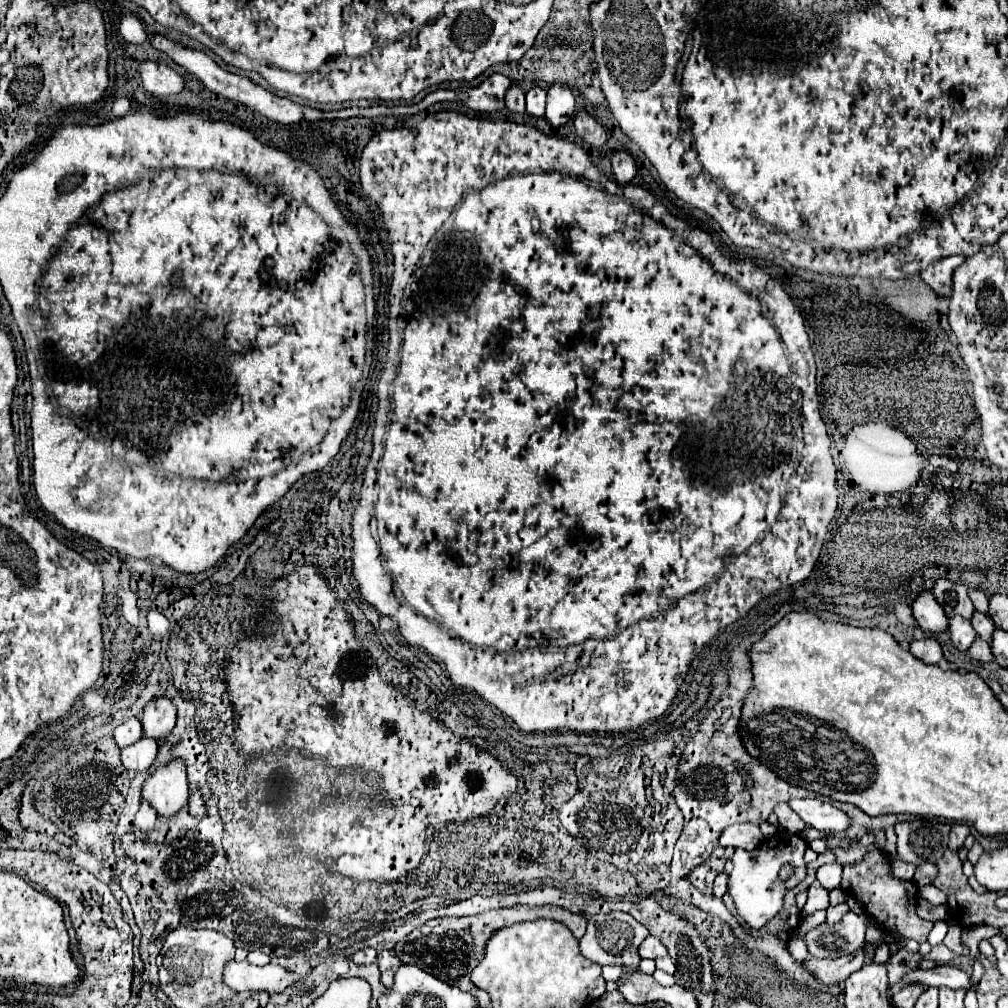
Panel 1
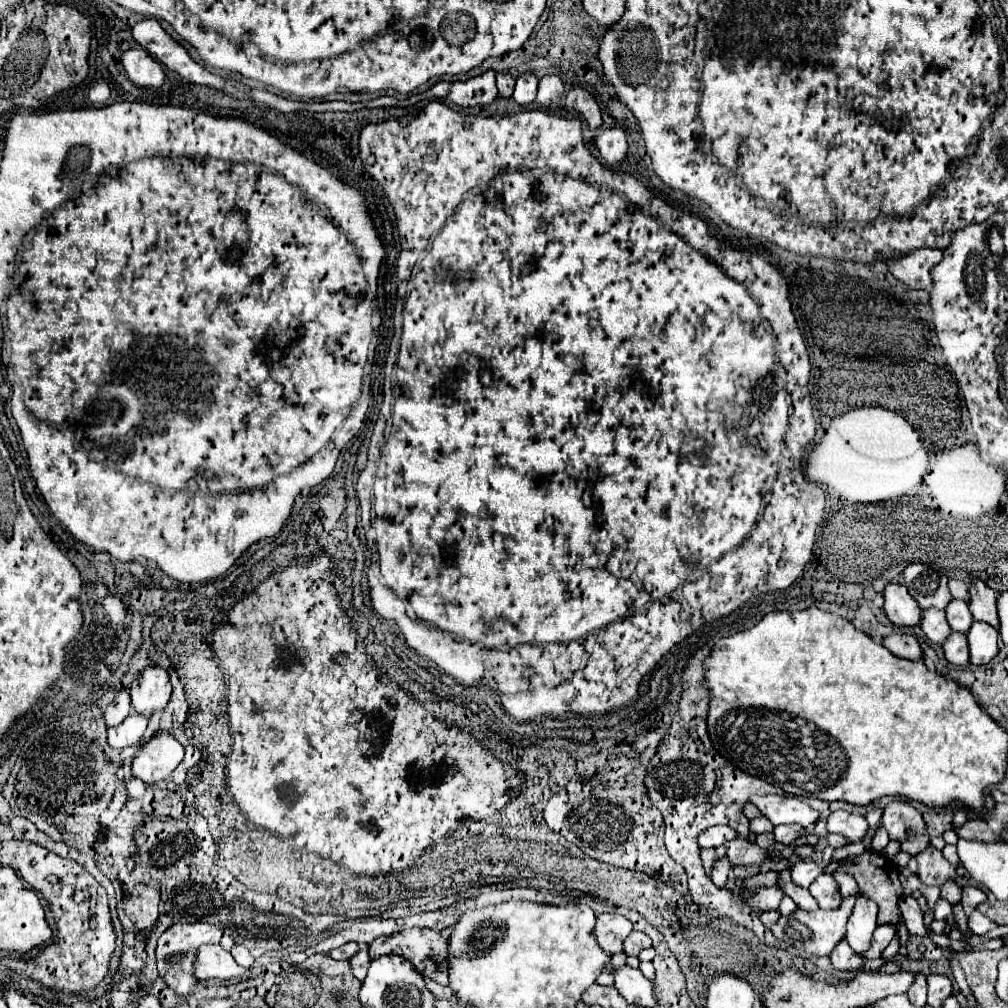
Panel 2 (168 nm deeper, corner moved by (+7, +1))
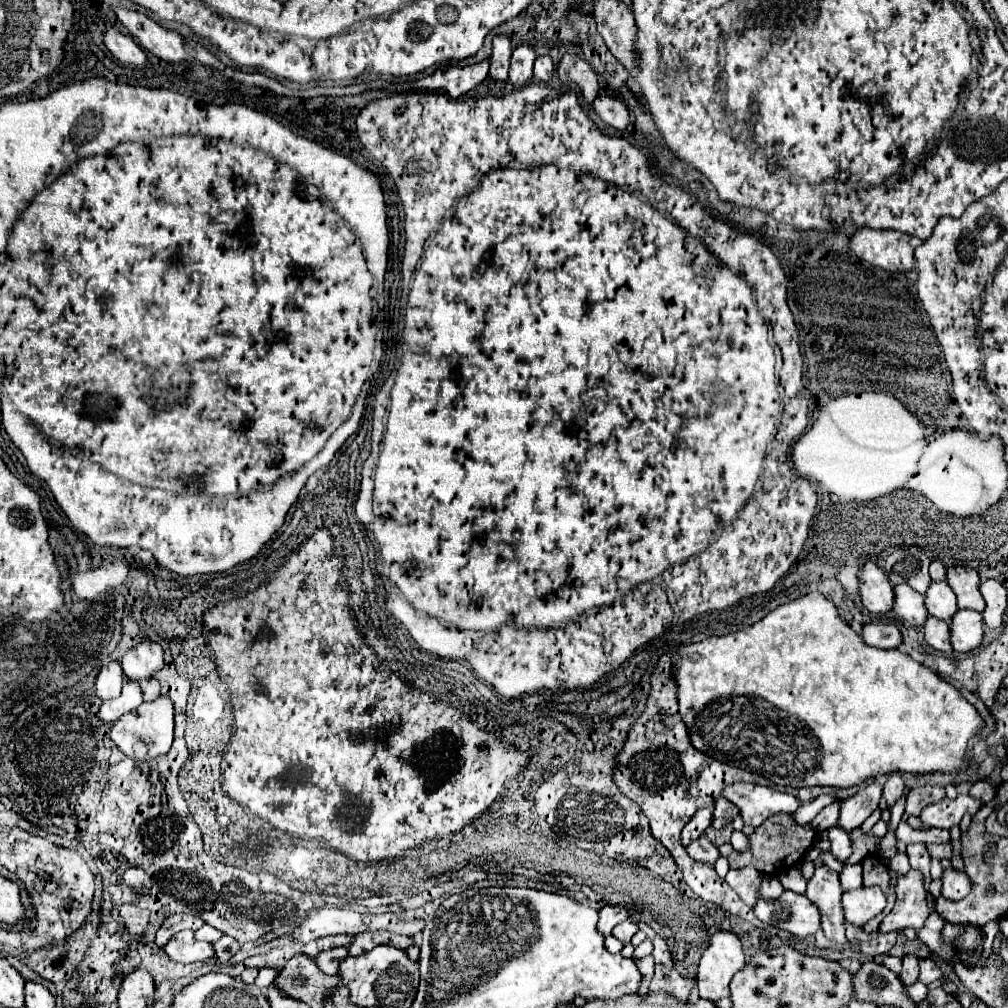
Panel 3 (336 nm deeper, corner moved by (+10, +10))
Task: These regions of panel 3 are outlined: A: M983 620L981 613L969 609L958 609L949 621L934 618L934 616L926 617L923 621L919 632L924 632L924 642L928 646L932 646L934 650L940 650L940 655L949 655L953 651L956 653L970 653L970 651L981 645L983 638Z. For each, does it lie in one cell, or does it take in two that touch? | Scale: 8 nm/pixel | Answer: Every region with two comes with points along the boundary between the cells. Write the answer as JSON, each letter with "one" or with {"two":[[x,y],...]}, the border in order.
{"A":{"two":[[949,621],[949,643],[953,650]]}}

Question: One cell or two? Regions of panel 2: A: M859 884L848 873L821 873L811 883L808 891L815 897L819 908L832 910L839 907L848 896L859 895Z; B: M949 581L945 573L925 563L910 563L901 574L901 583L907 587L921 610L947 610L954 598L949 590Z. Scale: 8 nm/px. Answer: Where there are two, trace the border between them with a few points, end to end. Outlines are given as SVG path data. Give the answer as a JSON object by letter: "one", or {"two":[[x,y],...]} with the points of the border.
{"A":{"two":[[832,874],[838,885],[842,900]]},"B":"one"}

